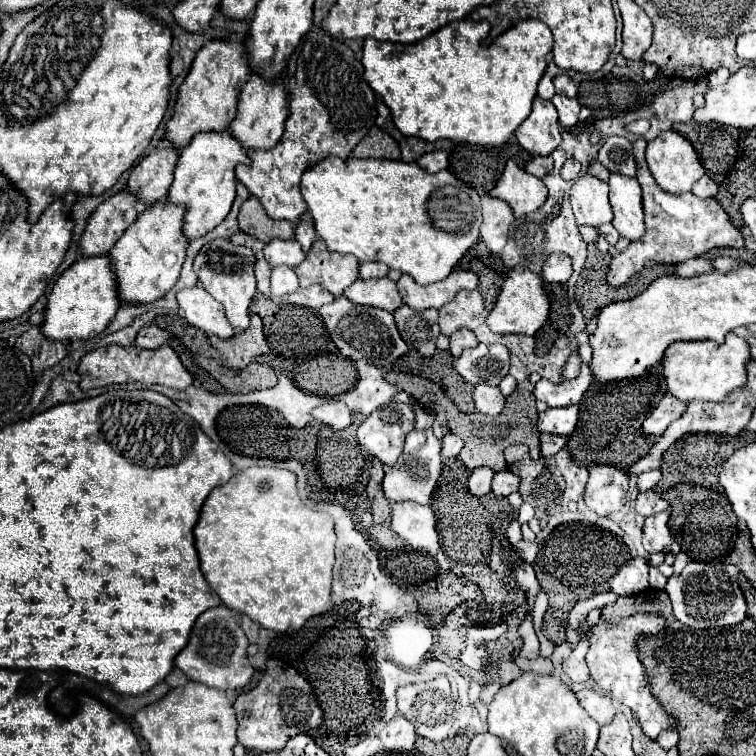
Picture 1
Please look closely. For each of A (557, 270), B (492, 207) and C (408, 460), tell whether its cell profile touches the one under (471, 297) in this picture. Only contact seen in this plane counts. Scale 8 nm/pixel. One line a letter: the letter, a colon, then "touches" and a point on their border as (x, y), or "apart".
A: apart
B: apart
C: apart

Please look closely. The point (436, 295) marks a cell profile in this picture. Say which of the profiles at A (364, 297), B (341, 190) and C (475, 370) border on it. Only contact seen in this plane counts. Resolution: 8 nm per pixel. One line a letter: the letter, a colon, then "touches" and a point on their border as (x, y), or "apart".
A: touches (399, 292)
B: touches (428, 283)
C: apart

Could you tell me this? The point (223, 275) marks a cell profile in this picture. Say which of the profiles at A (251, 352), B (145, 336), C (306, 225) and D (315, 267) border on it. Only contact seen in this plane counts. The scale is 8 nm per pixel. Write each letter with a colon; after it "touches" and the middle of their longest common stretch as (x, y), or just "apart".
A: touches (246, 327)
B: apart
C: apart
D: apart

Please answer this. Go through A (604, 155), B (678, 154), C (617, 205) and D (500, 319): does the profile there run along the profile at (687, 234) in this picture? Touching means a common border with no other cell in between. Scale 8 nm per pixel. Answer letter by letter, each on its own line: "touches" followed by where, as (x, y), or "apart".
A: touches (635, 159)
B: touches (655, 179)
C: touches (642, 210)
D: apart

